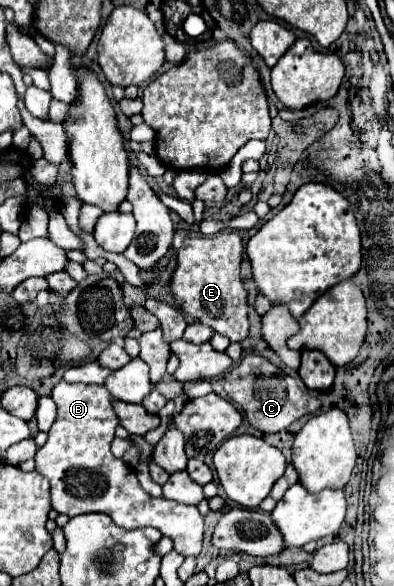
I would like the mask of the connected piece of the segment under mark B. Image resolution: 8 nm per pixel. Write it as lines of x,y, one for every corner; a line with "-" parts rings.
60,380
52,388
52,400
58,406
58,418
48,432
48,442
36,454
36,470
46,476
52,486
52,508
68,516
102,512
126,530
152,526
174,540
176,552
198,556
204,538
204,518
198,508
164,500
162,496
152,498
140,486
136,470
112,456
110,444
118,418
112,410
108,390
96,384
70,384

